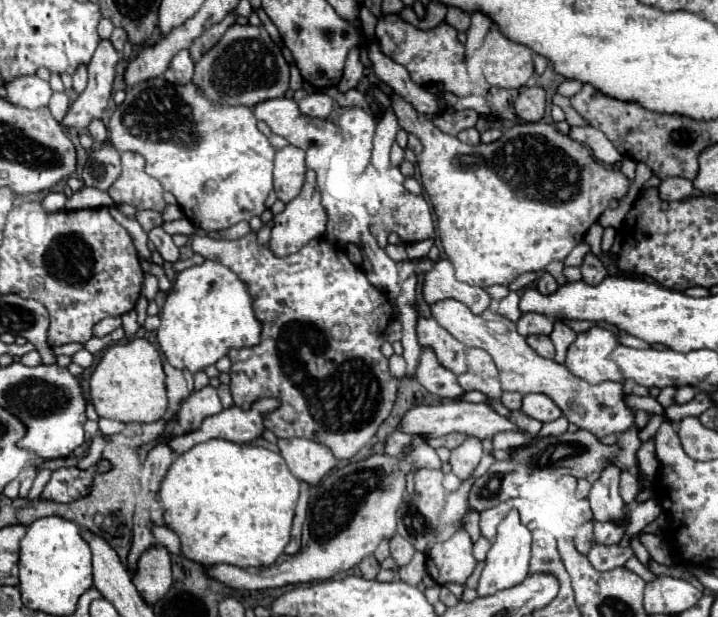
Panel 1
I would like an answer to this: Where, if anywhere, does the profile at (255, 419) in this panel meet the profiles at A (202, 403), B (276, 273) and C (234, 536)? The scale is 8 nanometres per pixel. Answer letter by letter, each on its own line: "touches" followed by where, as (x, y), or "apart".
A: touches (203, 421)
B: touches (266, 414)
C: touches (195, 444)

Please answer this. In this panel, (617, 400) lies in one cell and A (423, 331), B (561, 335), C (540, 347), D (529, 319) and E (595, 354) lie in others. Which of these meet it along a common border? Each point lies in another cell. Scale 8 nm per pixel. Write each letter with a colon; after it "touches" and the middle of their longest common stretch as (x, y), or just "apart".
A: touches (448, 332)
B: touches (558, 362)
C: touches (535, 351)
D: touches (518, 332)
E: touches (589, 381)

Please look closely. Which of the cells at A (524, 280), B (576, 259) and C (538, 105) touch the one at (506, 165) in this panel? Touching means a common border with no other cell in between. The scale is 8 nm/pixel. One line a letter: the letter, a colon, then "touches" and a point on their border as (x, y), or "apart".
A: touches (521, 274)
B: touches (573, 248)
C: touches (532, 121)

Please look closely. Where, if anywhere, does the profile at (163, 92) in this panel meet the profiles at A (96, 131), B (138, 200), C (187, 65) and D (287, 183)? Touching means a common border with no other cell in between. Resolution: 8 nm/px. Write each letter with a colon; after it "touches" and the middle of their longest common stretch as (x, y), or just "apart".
A: touches (106, 130)
B: touches (145, 169)
C: touches (174, 82)
D: touches (272, 170)

